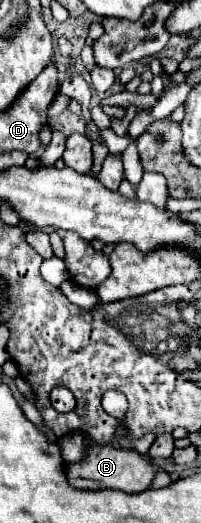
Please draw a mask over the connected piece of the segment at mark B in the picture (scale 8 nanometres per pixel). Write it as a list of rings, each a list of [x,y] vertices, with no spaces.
[[[92,445],[86,451],[84,461],[70,465],[68,481],[72,487],[78,487],[78,489],[118,489],[126,493],[142,493],[150,489],[158,471],[160,467],[156,467],[148,457],[132,449],[112,447],[112,445]]]

